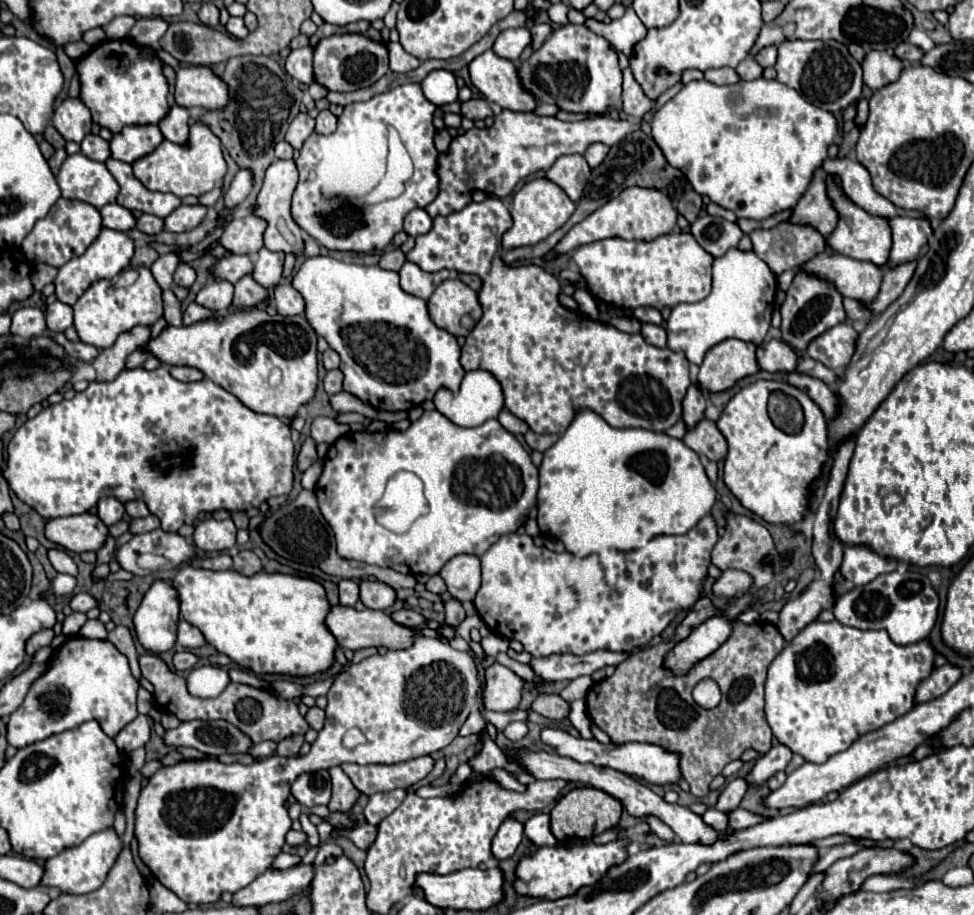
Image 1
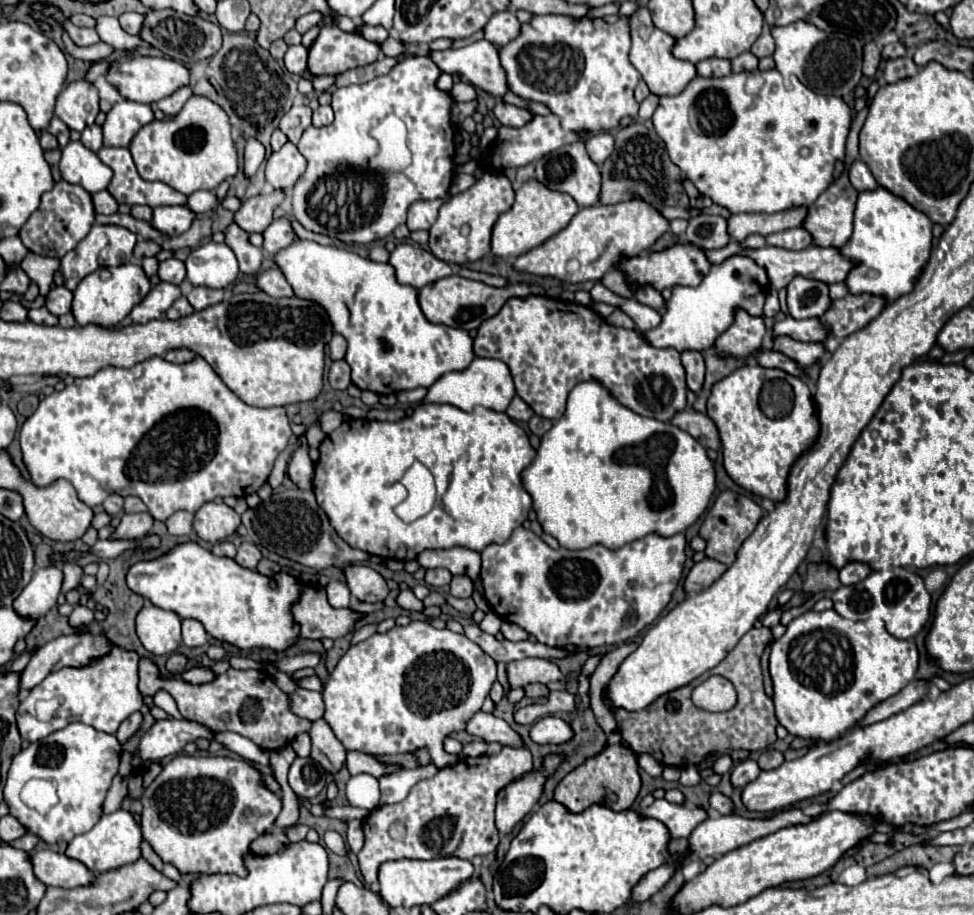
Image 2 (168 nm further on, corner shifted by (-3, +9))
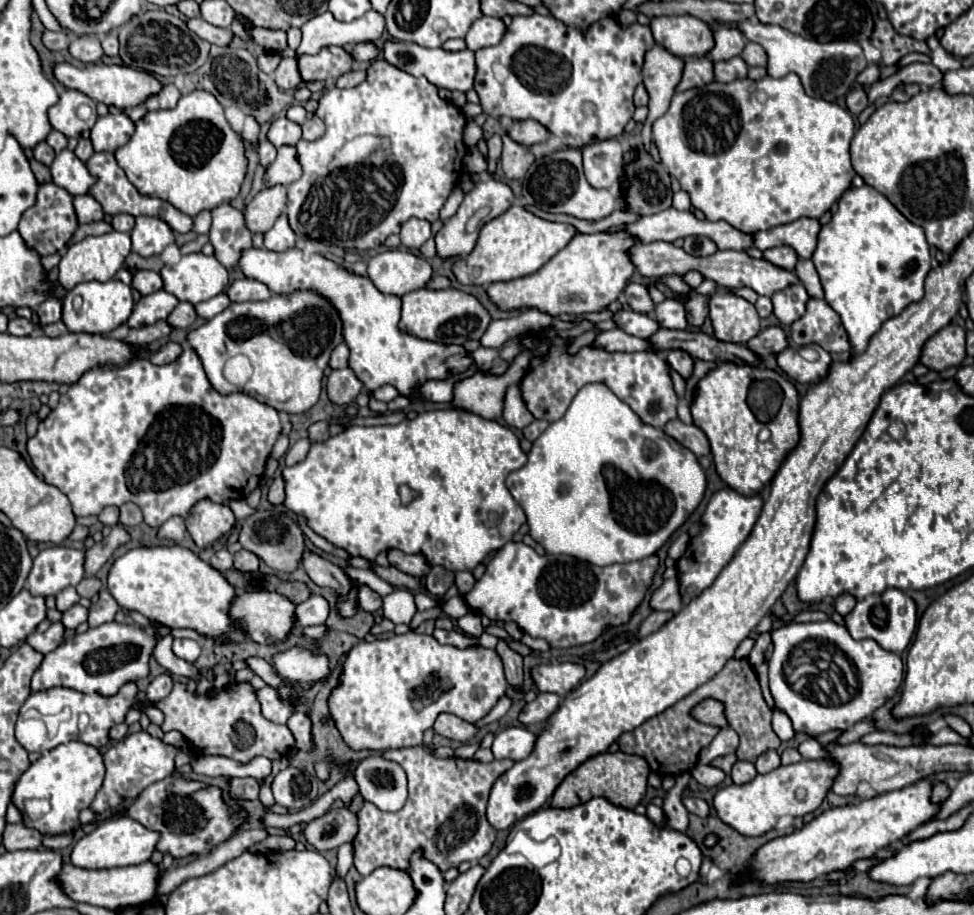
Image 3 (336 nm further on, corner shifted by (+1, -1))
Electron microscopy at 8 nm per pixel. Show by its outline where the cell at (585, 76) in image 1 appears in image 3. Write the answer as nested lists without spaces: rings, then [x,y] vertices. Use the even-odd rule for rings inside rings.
[[[530,15],[530,17],[514,17],[512,25],[506,29],[504,39],[494,45],[494,47],[486,47],[486,49],[478,49],[476,51],[476,79],[474,79],[474,89],[480,95],[480,103],[486,115],[492,117],[510,117],[510,119],[534,119],[538,123],[542,123],[552,135],[556,135],[566,147],[576,147],[582,149],[584,145],[594,141],[604,141],[604,139],[614,139],[624,131],[624,125],[632,119],[634,115],[634,103],[632,103],[632,95],[638,83],[642,83],[640,77],[640,69],[642,69],[642,61],[644,61],[644,51],[650,49],[654,45],[654,37],[648,25],[640,25],[640,23],[632,23],[628,27],[620,27],[618,21],[614,21],[612,17],[600,19],[598,23],[592,23],[586,31],[578,31],[578,27],[566,27],[566,23],[558,23],[558,19],[554,17],[542,17],[542,15]]]

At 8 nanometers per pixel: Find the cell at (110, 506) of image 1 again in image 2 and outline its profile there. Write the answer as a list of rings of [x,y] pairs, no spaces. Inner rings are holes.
[[[110,495],[110,497],[106,497],[106,501],[102,505],[104,505],[104,509],[106,509],[108,515],[116,515],[116,513],[122,513],[124,499],[120,495]]]

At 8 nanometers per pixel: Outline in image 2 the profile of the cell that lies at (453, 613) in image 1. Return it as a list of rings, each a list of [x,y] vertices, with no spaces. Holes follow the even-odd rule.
[[[456,575],[450,583],[450,593],[454,597],[472,597],[472,591],[474,591],[474,585],[472,585],[472,579],[468,575]]]

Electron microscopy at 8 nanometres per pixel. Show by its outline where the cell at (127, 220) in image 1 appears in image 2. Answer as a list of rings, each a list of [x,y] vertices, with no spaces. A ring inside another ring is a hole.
[[[98,191],[92,195],[92,203],[94,203],[94,211],[102,213],[102,215],[112,215],[118,211],[118,203],[114,201],[114,197],[110,197],[110,193],[106,191]]]

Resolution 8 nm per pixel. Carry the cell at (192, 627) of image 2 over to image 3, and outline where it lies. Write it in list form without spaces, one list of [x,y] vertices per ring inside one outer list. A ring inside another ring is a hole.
[[[174,639],[172,651],[174,651],[180,659],[194,663],[194,661],[198,659],[198,655],[200,655],[200,645],[198,645],[196,641],[192,641],[192,639]]]

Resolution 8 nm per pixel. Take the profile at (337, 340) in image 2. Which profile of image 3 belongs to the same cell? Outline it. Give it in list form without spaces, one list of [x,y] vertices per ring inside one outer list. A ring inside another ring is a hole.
[[[340,343],[334,351],[332,351],[332,357],[330,357],[330,367],[332,369],[342,369],[342,367],[348,367],[348,347],[344,343]]]

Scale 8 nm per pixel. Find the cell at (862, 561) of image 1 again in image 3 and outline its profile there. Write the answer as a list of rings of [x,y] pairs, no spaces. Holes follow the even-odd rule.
[[[840,595],[838,599],[836,599],[836,611],[840,613],[840,615],[848,615],[852,609],[854,609],[854,605],[856,605],[856,599],[854,599],[854,595]]]

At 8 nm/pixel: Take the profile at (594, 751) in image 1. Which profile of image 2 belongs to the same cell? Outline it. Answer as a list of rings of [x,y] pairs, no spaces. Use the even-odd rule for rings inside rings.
[[[542,717],[538,719],[532,727],[530,727],[530,739],[538,745],[544,745],[544,743],[554,743],[554,745],[562,745],[566,741],[572,739],[572,729],[566,721],[558,719],[558,717]]]

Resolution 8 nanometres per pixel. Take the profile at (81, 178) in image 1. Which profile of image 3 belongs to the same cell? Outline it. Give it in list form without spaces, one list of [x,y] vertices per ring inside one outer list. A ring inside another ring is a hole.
[[[64,149],[56,155],[50,171],[54,183],[66,189],[70,195],[86,195],[94,185],[94,177],[90,171],[86,171],[86,165],[70,149]]]

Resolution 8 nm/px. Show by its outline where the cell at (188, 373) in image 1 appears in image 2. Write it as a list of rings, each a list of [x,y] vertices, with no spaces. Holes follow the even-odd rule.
[[[172,349],[164,355],[164,359],[170,363],[186,363],[194,359],[194,353],[190,349]]]

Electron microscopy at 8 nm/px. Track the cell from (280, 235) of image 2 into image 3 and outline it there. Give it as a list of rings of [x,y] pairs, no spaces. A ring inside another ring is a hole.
[[[282,213],[278,217],[278,221],[274,223],[274,227],[264,235],[264,249],[268,251],[286,251],[290,247],[294,247],[296,235],[288,225],[286,213]]]

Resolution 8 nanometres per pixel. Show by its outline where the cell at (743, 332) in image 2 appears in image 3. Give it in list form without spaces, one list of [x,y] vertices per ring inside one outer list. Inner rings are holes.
[[[732,293],[710,297],[710,319],[716,339],[724,343],[746,345],[760,331],[760,317],[754,305]]]

